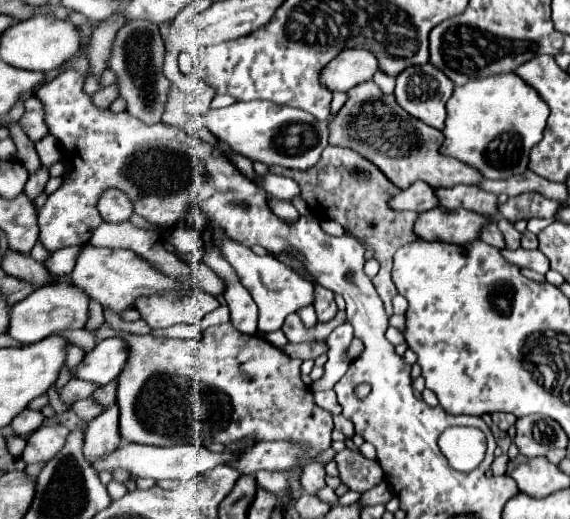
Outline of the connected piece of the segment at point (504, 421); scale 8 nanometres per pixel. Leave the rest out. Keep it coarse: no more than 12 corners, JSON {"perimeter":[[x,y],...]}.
{"perimeter":[[492,413],[494,421],[502,431],[514,425],[512,413]]}

